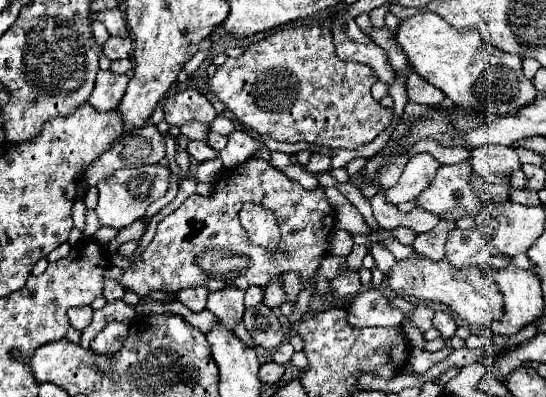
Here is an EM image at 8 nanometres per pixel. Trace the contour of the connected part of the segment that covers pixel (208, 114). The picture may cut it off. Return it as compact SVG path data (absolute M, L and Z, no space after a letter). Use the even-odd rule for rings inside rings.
M184 89L174 93L166 103L164 103L164 113L166 113L166 123L168 125L184 125L186 121L200 121L210 129L210 123L216 117L216 109L212 103L200 95L196 89Z

